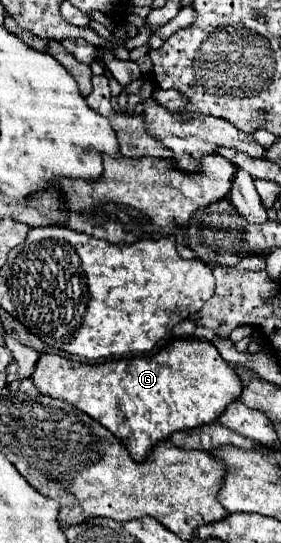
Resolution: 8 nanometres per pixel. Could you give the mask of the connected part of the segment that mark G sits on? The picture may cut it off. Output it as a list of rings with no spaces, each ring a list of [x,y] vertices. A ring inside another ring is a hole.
[[[178,338],[174,340],[174,344],[166,346],[154,356],[114,358],[100,364],[68,360],[58,354],[42,354],[36,362],[32,380],[40,394],[64,400],[88,414],[90,418],[98,420],[122,442],[122,446],[136,462],[142,462],[146,458],[146,452],[150,452],[156,442],[166,440],[166,436],[170,436],[172,432],[214,422],[220,412],[224,412],[224,408],[238,398],[238,392],[242,392],[242,380],[220,356],[216,346],[208,340],[198,338]]]

